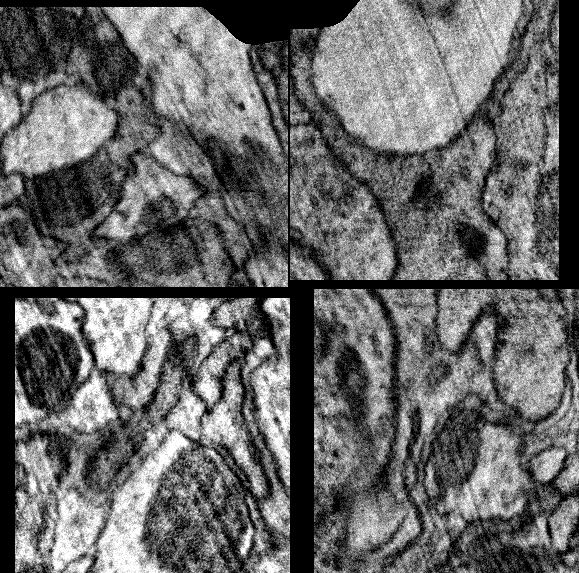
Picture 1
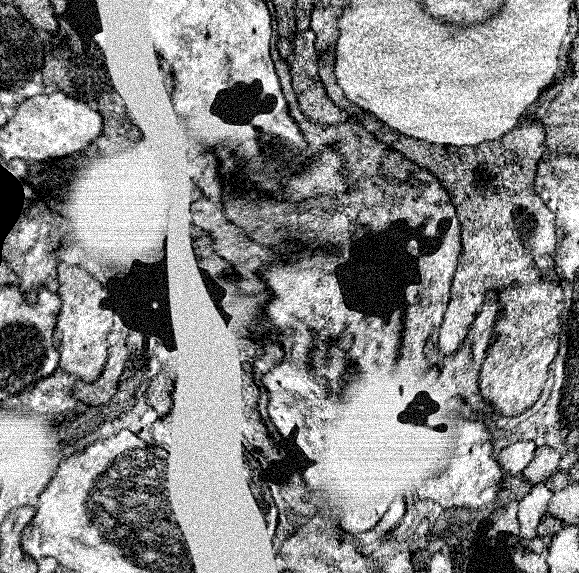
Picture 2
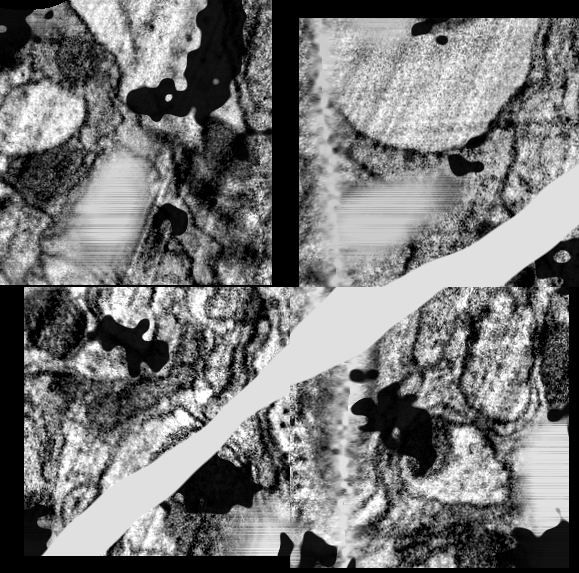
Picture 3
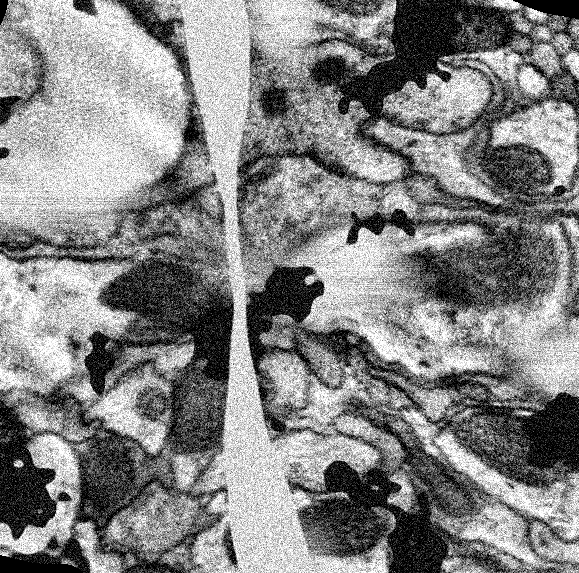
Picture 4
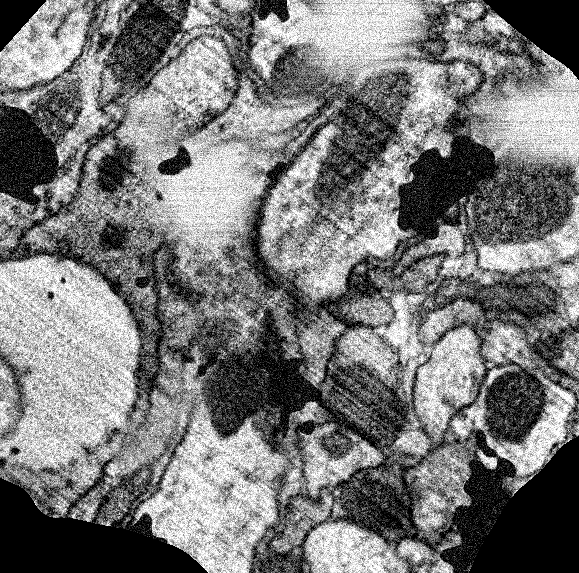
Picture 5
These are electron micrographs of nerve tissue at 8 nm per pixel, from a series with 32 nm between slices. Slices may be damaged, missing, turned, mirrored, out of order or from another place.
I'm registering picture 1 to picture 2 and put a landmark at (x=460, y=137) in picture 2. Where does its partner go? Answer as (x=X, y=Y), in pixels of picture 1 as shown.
(x=410, y=145)

